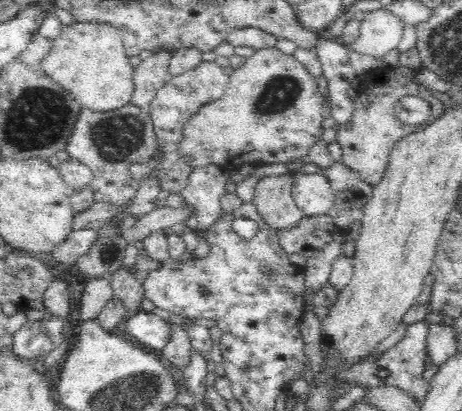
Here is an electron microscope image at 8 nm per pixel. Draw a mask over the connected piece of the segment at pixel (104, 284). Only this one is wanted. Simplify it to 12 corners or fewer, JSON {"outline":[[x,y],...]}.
{"outline":[[110,278],[85,280],[81,320],[92,320],[114,298]]}

